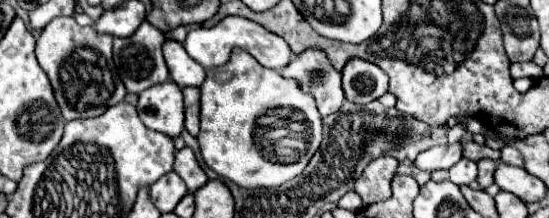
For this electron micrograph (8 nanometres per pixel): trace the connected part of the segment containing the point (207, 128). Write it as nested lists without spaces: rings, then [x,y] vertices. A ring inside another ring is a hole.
[[[233,49],[231,59],[223,67],[207,69],[207,77],[201,89],[201,131],[197,135],[199,145],[203,147],[205,163],[221,177],[231,179],[239,187],[257,189],[257,187],[277,187],[285,181],[297,177],[313,153],[321,145],[321,115],[315,109],[315,101],[307,93],[299,93],[295,81],[287,81],[273,69],[263,69],[247,51]],[[269,109],[297,109],[305,115],[305,121],[311,129],[305,151],[297,151],[293,163],[281,163],[277,157],[267,157],[271,149],[261,149],[261,143],[255,139],[255,123]]]

